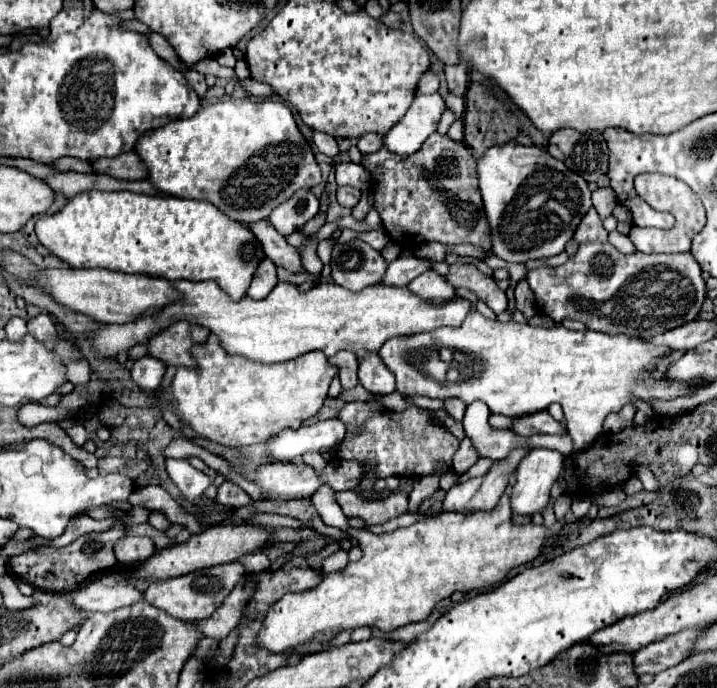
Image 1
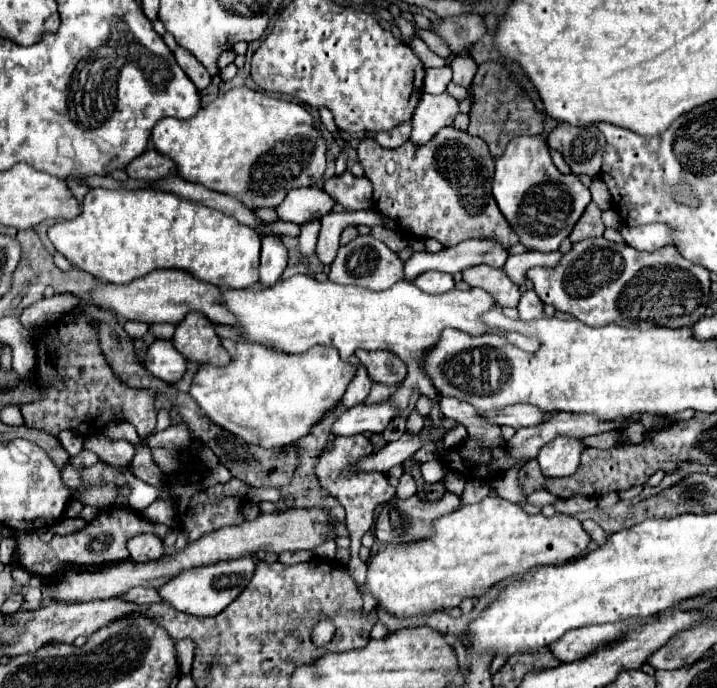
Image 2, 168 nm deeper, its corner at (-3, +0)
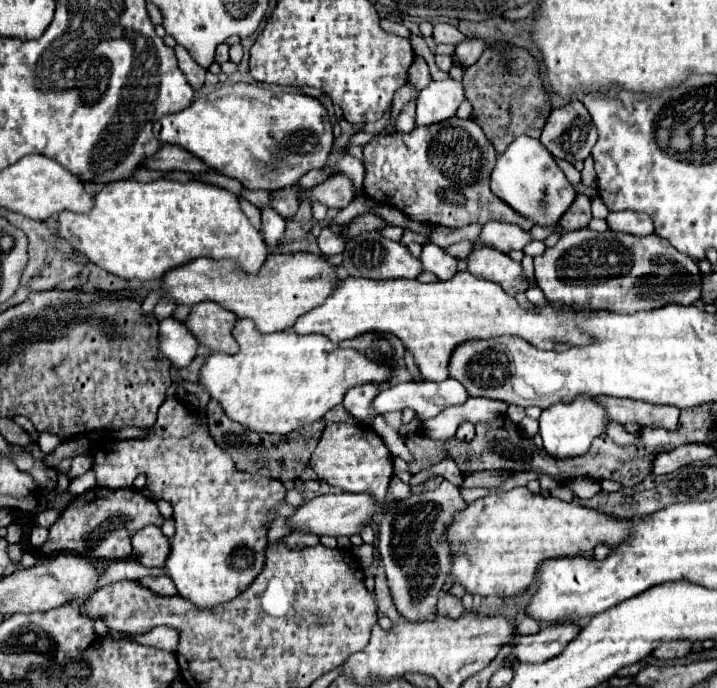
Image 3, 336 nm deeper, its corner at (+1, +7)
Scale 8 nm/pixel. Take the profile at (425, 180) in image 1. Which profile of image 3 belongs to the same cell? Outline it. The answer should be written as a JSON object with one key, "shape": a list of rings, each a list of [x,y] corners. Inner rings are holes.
{"shape":[[[451,117],[449,121],[415,127],[411,133],[395,133],[385,137],[375,137],[365,145],[365,181],[363,191],[375,199],[377,203],[393,205],[409,219],[427,223],[427,225],[443,225],[451,229],[461,229],[469,223],[485,223],[485,221],[505,221],[515,223],[523,229],[531,229],[535,223],[521,217],[509,205],[505,205],[499,197],[495,197],[489,189],[489,177],[497,161],[497,153],[491,157],[491,141],[485,137],[483,129],[473,119]]]}

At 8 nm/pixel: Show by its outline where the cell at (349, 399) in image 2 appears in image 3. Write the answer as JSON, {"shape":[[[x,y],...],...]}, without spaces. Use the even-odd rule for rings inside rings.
{"shape":[[[357,385],[353,389],[347,391],[343,407],[349,411],[351,417],[355,417],[361,423],[373,423],[373,419],[379,413],[373,413],[373,409],[369,409],[369,405],[373,405],[373,397],[377,397],[379,389],[377,385]]]}

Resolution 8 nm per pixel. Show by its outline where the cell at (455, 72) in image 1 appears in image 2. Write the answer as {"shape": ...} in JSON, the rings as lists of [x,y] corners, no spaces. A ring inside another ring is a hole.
{"shape":[[[457,56],[451,60],[451,70],[453,70],[453,82],[469,88],[471,80],[477,72],[477,64],[471,56]]]}

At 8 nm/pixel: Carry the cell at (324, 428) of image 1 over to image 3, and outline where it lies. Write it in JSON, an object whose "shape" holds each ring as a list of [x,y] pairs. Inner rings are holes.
{"shape":[[[445,379],[441,383],[435,381],[411,381],[397,383],[389,389],[381,391],[373,407],[379,413],[387,411],[403,411],[405,407],[413,409],[421,421],[435,417],[449,405],[463,405],[467,401],[467,391],[457,379]]]}

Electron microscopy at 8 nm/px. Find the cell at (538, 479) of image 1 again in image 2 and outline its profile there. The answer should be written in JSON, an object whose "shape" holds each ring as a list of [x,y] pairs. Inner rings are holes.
{"shape":[[[563,436],[545,444],[545,448],[541,448],[537,456],[543,476],[545,478],[571,476],[579,466],[579,456],[583,448],[585,448],[583,440],[569,440]]]}

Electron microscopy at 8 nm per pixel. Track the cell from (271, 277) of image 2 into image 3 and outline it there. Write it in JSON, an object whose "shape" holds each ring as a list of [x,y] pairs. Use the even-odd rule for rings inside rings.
{"shape":[[[271,207],[271,209],[261,209],[261,221],[263,221],[261,233],[267,245],[269,247],[277,245],[277,241],[283,237],[283,231],[285,231],[285,219]]]}

